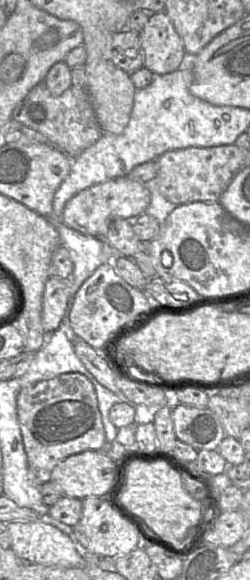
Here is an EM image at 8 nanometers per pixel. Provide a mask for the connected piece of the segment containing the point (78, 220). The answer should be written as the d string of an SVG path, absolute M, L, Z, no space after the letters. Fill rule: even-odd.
M127 177L118 178L94 185L72 197L65 205L61 221L84 235L104 238L109 218L134 220L145 213L150 203L151 194L145 184Z

